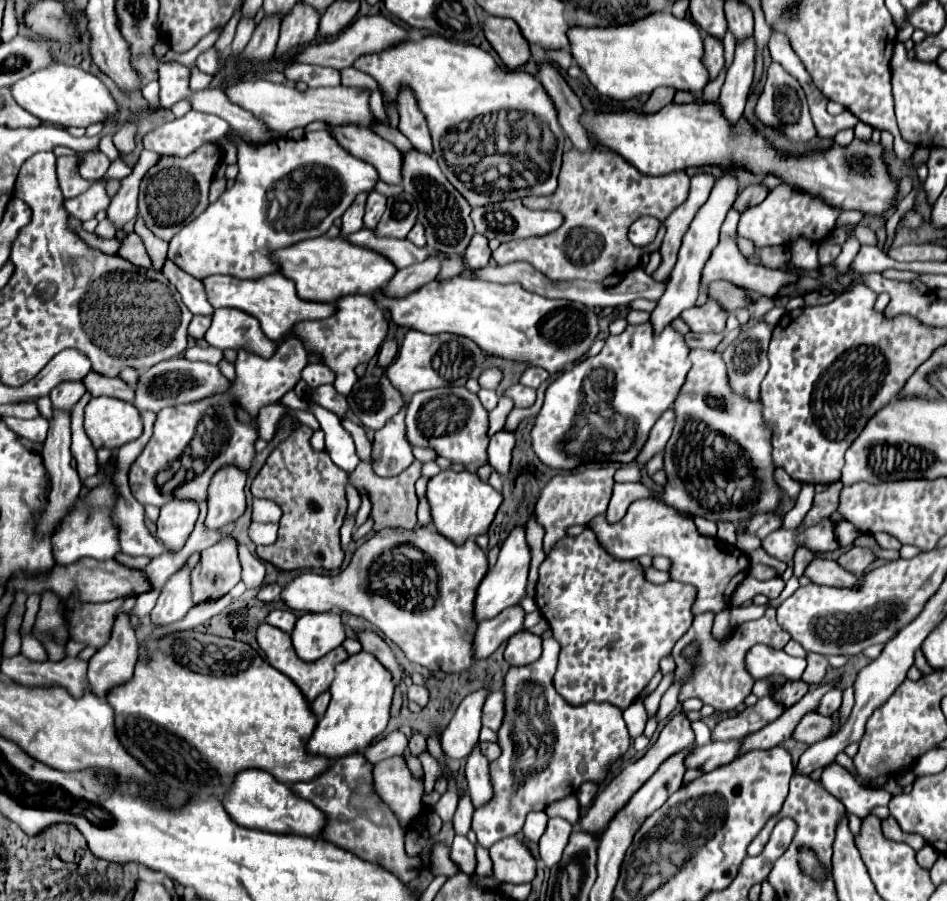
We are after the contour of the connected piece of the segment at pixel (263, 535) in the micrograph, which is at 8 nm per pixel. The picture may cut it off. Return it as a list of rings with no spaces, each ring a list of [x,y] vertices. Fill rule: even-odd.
[[[250,522],[248,528],[248,536],[254,544],[272,544],[276,540],[276,532],[278,532],[278,524],[260,524],[260,522]]]

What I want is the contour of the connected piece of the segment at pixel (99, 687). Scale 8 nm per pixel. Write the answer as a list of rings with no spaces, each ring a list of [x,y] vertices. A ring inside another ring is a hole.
[[[120,614],[112,628],[112,638],[88,660],[88,684],[104,698],[108,688],[132,678],[138,658],[138,640],[128,614]]]

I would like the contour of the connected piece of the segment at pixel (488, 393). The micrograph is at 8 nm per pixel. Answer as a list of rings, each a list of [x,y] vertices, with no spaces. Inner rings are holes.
[[[480,390],[478,398],[486,410],[494,410],[498,404],[498,394],[494,390]]]

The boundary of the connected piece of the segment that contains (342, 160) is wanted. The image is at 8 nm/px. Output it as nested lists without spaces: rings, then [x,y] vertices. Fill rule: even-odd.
[[[326,130],[308,132],[300,140],[278,138],[260,146],[240,142],[236,144],[236,154],[240,172],[234,186],[228,188],[198,218],[186,224],[182,232],[178,232],[178,236],[172,238],[168,244],[168,260],[172,260],[178,268],[198,280],[212,274],[252,278],[264,276],[264,272],[276,272],[276,268],[272,268],[272,262],[268,260],[268,252],[274,252],[276,248],[286,248],[288,244],[296,244],[306,238],[324,236],[332,222],[340,218],[354,202],[354,198],[360,192],[372,190],[378,182],[376,168],[340,148]]]

